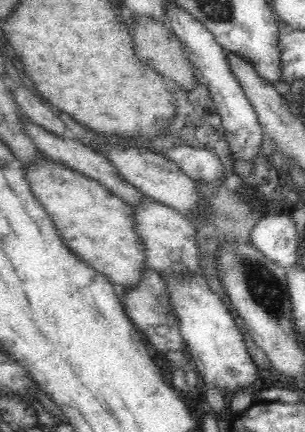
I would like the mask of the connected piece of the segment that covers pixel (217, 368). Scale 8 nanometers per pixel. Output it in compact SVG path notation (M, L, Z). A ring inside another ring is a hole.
M188 273L183 277L164 275L163 278L168 283L170 302L178 315L178 324L192 368L201 382L204 382L206 392L215 389L228 404L234 393L244 387L252 387L259 379L258 367L248 353L241 330L236 327L226 303L209 288L202 275Z

